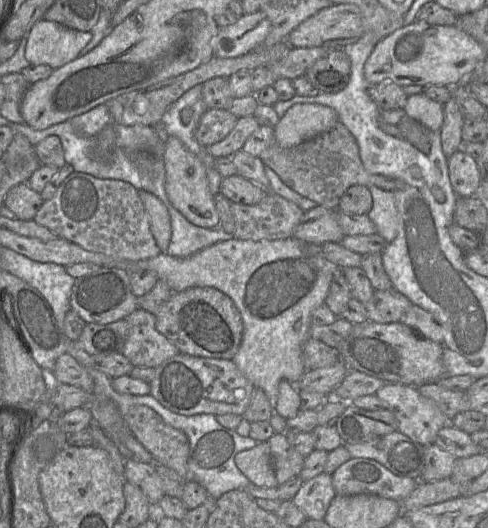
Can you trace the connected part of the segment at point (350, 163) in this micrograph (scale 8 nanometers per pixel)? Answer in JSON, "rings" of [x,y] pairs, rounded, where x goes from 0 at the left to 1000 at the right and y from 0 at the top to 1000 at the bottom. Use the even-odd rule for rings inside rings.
{"rings":[[[697,229],[678,246],[596,280],[578,280],[566,269],[559,269],[531,297],[541,313],[551,314],[592,356],[648,383],[650,388],[674,396],[691,396],[699,373],[723,350],[744,350],[750,354],[764,350],[803,364],[822,356],[820,341],[779,330],[760,330],[748,320],[727,259]]]}

